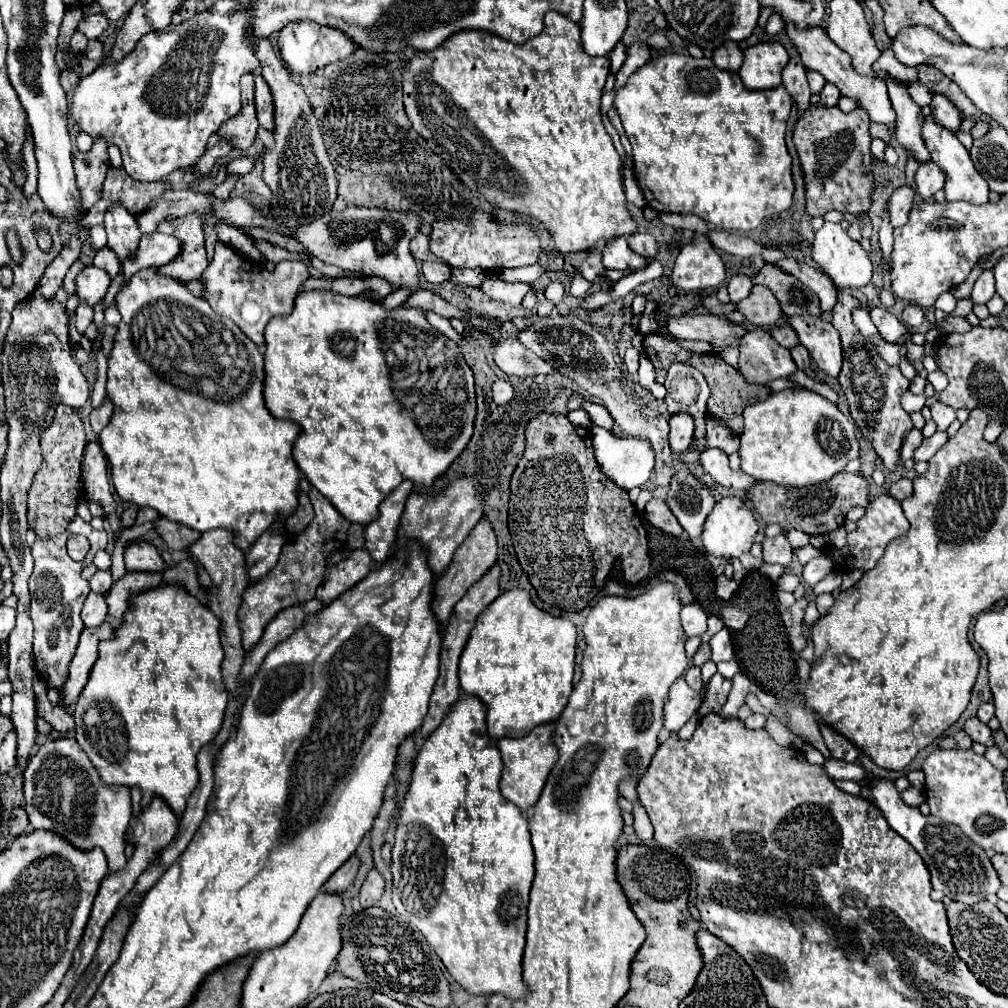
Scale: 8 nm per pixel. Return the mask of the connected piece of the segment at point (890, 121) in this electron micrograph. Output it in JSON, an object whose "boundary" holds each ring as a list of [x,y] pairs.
{"boundary":[[[784,21],[784,33],[788,35],[788,39],[798,49],[798,53],[800,53],[806,69],[818,71],[826,79],[826,83],[832,83],[834,87],[838,87],[838,91],[844,97],[856,99],[856,105],[870,115],[870,121],[876,121],[876,123],[882,123],[882,125],[894,129],[894,125],[896,125],[896,113],[892,109],[892,103],[888,99],[886,85],[882,83],[882,79],[878,79],[874,75],[858,75],[854,71],[848,55],[844,55],[844,51],[830,41],[830,37],[826,35],[824,27],[816,25],[816,27],[804,27],[804,29],[800,29],[794,23]]]}

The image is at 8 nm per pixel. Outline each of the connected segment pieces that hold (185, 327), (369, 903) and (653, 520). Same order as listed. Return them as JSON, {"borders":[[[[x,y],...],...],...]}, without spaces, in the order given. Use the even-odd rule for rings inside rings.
{"borders":[[[[156,267],[142,269],[126,281],[126,285],[116,295],[116,309],[122,315],[122,321],[118,325],[118,331],[114,337],[114,347],[108,357],[108,381],[106,381],[106,393],[114,405],[114,413],[112,413],[108,427],[98,437],[102,451],[106,453],[108,463],[110,463],[110,475],[112,475],[116,493],[120,495],[122,501],[130,501],[138,507],[152,507],[162,517],[176,521],[176,523],[184,523],[186,527],[192,527],[202,533],[217,528],[232,531],[234,544],[248,549],[254,543],[254,539],[258,539],[268,529],[268,523],[272,523],[272,519],[276,519],[276,511],[284,511],[284,515],[290,517],[298,505],[296,491],[298,491],[300,471],[292,459],[292,443],[300,435],[300,427],[292,421],[280,421],[268,413],[268,409],[264,405],[264,397],[262,397],[264,355],[230,319],[216,315],[216,311],[212,311],[212,307],[208,307],[208,303],[204,303],[204,299],[194,297],[178,279],[160,273]],[[210,361],[214,361],[214,365],[226,365],[226,371],[230,371],[228,377],[240,377],[244,373],[252,375],[250,383],[242,391],[242,395],[232,397],[230,401],[220,401],[220,399],[208,397],[208,393],[204,395],[204,391],[200,391],[200,379],[194,379],[182,371],[182,365],[210,365]]],[[[372,869],[368,873],[362,889],[360,889],[360,903],[362,903],[362,907],[364,909],[374,907],[380,901],[382,893],[384,893],[384,877],[376,869]]],[[[662,499],[648,501],[646,509],[644,509],[644,517],[650,525],[654,525],[674,537],[680,537],[684,533],[684,529],[680,527],[680,523],[676,523],[676,517],[672,515],[672,511],[668,509],[668,505]]]]}

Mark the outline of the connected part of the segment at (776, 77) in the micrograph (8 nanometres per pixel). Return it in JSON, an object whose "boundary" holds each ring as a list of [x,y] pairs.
{"boundary":[[[758,43],[758,45],[752,45],[744,51],[744,63],[738,71],[742,83],[746,89],[772,89],[772,87],[778,87],[782,85],[782,79],[780,79],[780,73],[784,69],[784,65],[788,63],[788,53],[786,49],[780,45],[780,43]]]}

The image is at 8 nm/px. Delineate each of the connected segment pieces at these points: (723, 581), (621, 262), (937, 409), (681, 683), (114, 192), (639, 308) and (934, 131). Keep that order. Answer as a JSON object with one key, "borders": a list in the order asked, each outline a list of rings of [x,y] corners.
{"borders":[[[[720,575],[720,577],[718,577],[718,581],[716,581],[716,595],[718,595],[720,599],[728,601],[728,599],[734,595],[736,589],[738,589],[738,585],[736,585],[734,579],[728,579],[726,575]]],[[[618,237],[606,243],[604,251],[602,251],[602,261],[606,269],[632,269],[632,271],[640,271],[646,265],[646,259],[642,255],[636,255],[628,245],[626,245],[626,237]]],[[[940,401],[934,403],[930,407],[930,411],[932,411],[932,419],[934,419],[938,431],[946,431],[950,427],[950,423],[956,419],[956,411],[952,407],[944,407],[944,403],[940,403]]],[[[680,677],[668,693],[664,703],[664,729],[668,733],[678,731],[702,705],[702,693],[688,687],[684,677]]],[[[110,167],[106,181],[104,181],[104,197],[92,207],[84,221],[80,221],[80,229],[91,229],[95,225],[102,224],[104,215],[112,203],[120,203],[126,207],[128,213],[138,215],[146,205],[160,197],[160,193],[166,191],[168,185],[164,183],[142,183],[126,175],[126,171],[118,171]]],[[[640,293],[640,295],[636,295],[634,297],[634,301],[632,301],[632,313],[634,313],[634,319],[632,319],[632,327],[636,329],[638,327],[638,317],[642,315],[642,311],[644,311],[644,305],[646,305],[646,297]]],[[[934,115],[926,117],[924,127],[922,127],[922,139],[932,155],[932,161],[940,165],[940,169],[946,173],[946,199],[948,201],[966,201],[972,205],[984,205],[988,203],[988,183],[978,175],[978,171],[974,169],[974,163],[970,161],[970,155],[966,151],[966,147],[956,139],[956,135],[952,131],[946,131],[940,123],[936,123]]]]}

